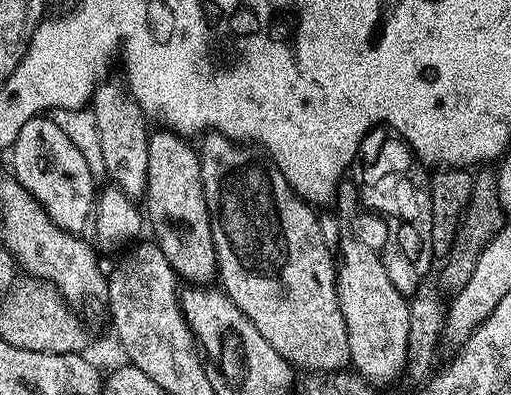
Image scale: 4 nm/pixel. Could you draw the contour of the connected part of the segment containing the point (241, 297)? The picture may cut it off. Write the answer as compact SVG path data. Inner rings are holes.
M216 132L206 133L201 140L201 146L199 145L201 183L207 200L207 212L211 224L213 251L217 253L219 278L225 281L223 293L240 308L243 316L247 316L247 320L251 320L255 324L255 328L259 328L259 336L263 336L263 340L267 340L267 344L271 344L271 348L275 348L275 352L279 352L294 367L302 366L303 369L309 370L305 372L336 372L342 369L349 362L347 332L345 331L345 321L341 315L341 309L337 303L335 262L334 259L329 259L328 252L321 247L321 234L317 231L317 214L313 211L316 209L294 192L289 181L283 176L283 172L279 172L279 168L264 150L252 144L228 138L226 134Z

